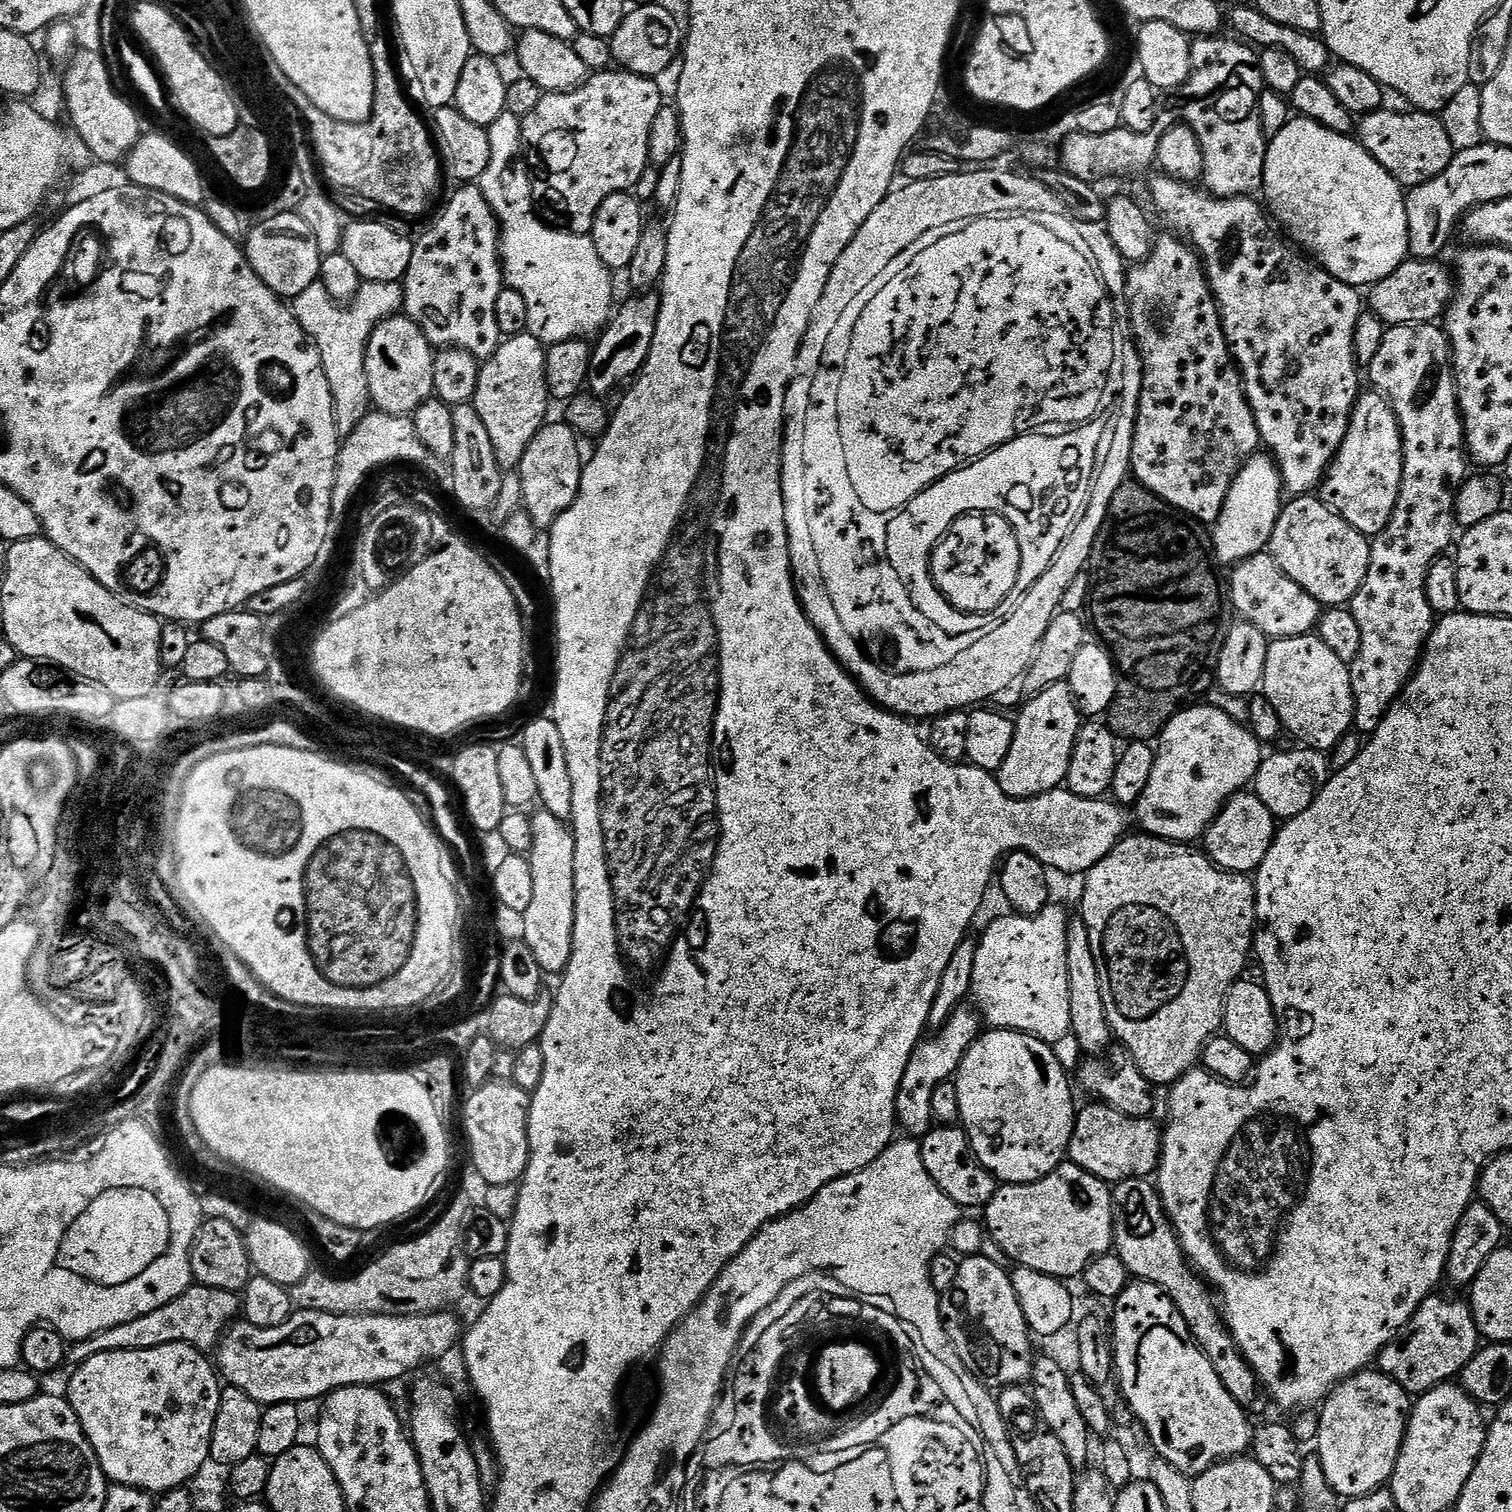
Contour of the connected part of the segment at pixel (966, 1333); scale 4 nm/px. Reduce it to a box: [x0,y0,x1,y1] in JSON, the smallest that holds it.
[940,1254,1034,1386]

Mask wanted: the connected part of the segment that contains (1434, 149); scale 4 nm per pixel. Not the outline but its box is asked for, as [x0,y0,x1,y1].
[1358,110,1454,190]

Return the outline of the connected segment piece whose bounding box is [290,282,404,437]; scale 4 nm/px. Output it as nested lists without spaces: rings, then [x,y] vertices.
[[[320,282],[314,283],[298,294],[290,304],[292,313],[296,315],[296,321],[302,326],[302,330],[308,335],[312,345],[318,350],[322,358],[322,370],[326,370],[326,382],[330,382],[330,394],[334,402],[334,422],[341,437],[351,435],[362,418],[366,418],[373,407],[370,398],[370,382],[366,382],[366,350],[370,338],[376,327],[391,316],[397,315],[404,307],[404,290],[399,283],[387,284],[386,282],[361,283],[360,289],[352,300],[343,304],[337,303],[326,291]]]

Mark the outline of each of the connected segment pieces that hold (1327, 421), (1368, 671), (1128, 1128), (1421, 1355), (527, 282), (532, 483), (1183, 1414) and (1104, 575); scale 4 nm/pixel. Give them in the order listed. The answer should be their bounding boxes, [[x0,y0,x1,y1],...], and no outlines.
[[1148,174,1362,498],[1350,323,1470,734],[1067,1102,1162,1186],[1378,1294,1482,1394],[478,110,614,346],[518,422,580,529],[1110,1280,1254,1478],[1090,478,1230,741]]

